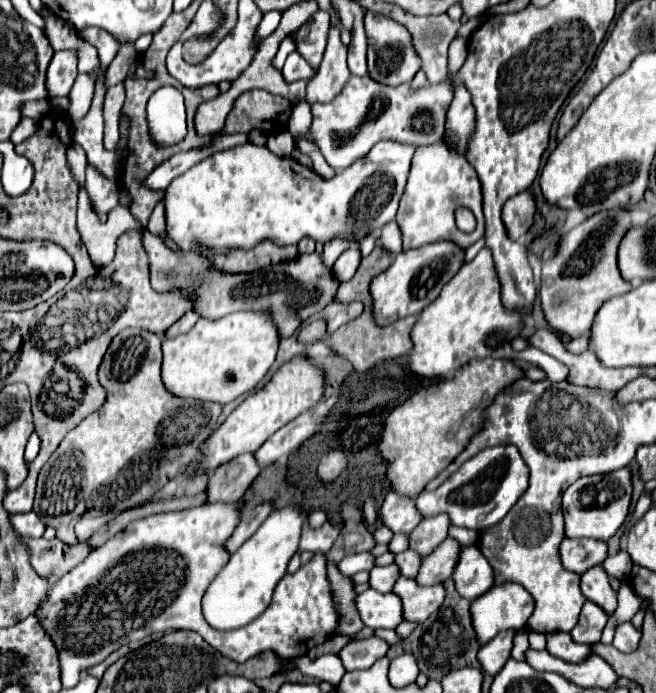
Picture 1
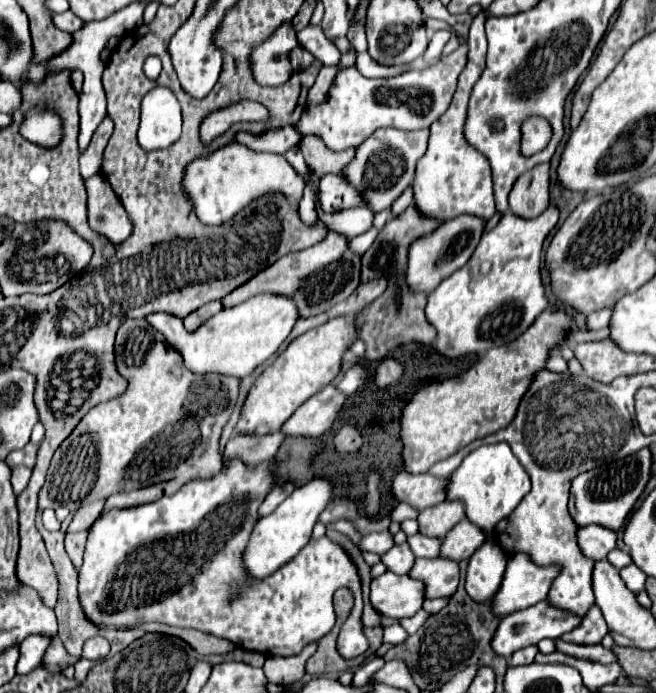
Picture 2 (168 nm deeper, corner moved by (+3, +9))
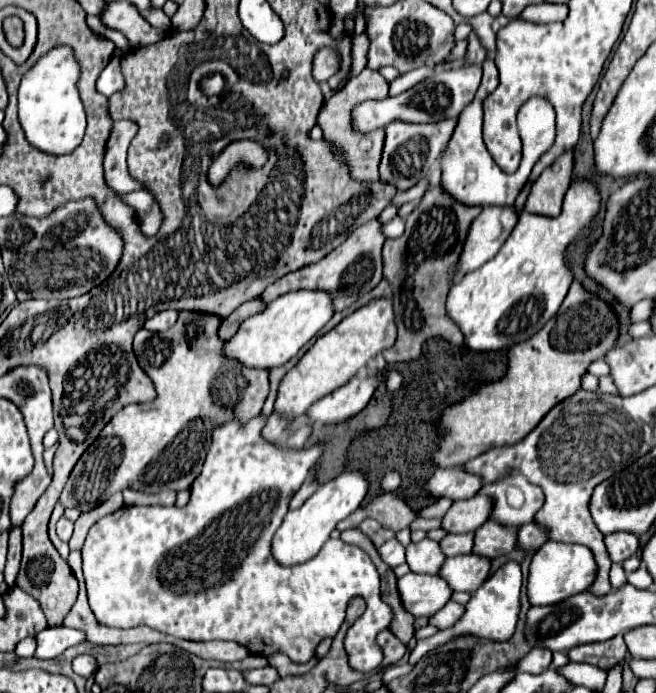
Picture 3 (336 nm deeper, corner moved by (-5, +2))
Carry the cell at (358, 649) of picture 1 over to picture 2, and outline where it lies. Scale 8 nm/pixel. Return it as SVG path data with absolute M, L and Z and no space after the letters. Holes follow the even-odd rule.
M392 625L384 629L384 643L402 643L408 637L408 633L404 631L402 625Z

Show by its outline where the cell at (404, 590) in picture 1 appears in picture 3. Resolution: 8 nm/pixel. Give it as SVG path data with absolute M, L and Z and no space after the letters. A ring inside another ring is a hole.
M476 554L446 558L438 576L448 582L454 592L474 592L488 576L490 560Z

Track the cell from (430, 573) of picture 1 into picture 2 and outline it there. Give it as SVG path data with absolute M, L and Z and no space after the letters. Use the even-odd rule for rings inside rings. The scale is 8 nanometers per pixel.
M462 519L452 531L448 531L448 535L444 537L442 543L442 557L448 559L468 559L472 555L472 551L476 551L482 543L484 543L484 533L480 527L476 527L474 523L470 523L468 519Z

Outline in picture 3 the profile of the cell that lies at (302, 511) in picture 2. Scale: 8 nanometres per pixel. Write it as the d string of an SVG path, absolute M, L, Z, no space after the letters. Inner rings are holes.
M344 472L322 484L298 510L290 510L272 538L272 556L280 566L296 566L314 558L340 520L352 514L366 496L368 482L360 472Z

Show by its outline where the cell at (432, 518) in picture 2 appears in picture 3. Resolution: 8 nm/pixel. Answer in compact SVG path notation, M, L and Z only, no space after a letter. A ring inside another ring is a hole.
M474 496L468 500L454 502L450 510L442 518L442 528L448 534L466 534L474 532L488 520L492 508L492 500L488 496Z

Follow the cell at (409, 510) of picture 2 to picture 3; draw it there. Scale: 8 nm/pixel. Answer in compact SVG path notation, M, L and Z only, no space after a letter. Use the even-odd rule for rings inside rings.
M440 498L438 502L434 502L434 504L418 510L418 518L442 518L446 514L448 506L452 506L452 500Z

